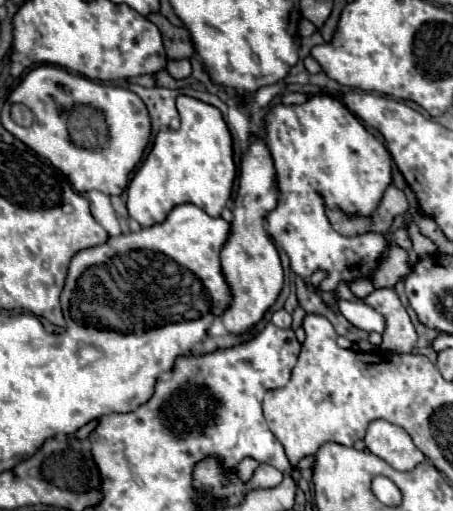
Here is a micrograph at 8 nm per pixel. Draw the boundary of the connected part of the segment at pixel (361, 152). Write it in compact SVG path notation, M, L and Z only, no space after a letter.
M315 95L301 105L275 105L267 113L267 145L275 161L277 183L281 189L277 207L265 217L267 231L289 255L291 269L303 279L311 277L311 273L317 269L325 271L327 277L321 283L321 291L333 291L339 281L349 283L357 277L371 277L373 269L383 257L387 245L385 237L379 233L363 233L353 237L341 235L331 227L325 207L341 207L361 215L369 215L373 209L377 209L383 191L391 183L391 155L385 145L375 139L347 107L331 95Z

